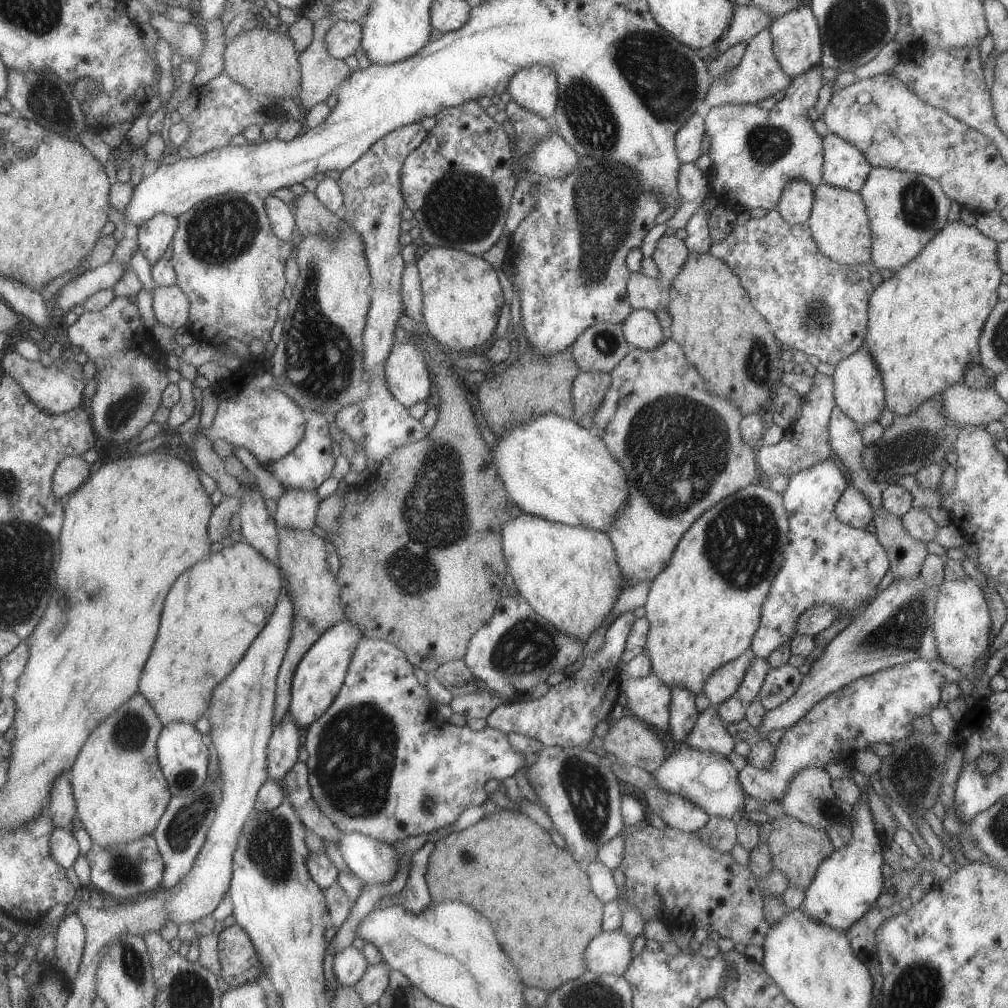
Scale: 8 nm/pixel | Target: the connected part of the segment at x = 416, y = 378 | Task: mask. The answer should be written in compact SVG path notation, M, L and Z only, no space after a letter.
M394 342L385 362L385 373L390 392L402 406L427 403L432 392L432 373L412 343Z

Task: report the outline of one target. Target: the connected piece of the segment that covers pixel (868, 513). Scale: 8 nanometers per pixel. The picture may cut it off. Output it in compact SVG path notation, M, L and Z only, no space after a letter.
M849 484L838 499L835 508L837 517L855 529L866 529L873 519L874 509L861 490Z

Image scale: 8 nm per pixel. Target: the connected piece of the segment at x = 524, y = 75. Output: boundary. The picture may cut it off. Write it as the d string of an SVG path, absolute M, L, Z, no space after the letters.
M533 64L519 70L509 82L509 92L514 101L553 120L558 104L559 82L556 73L546 65Z

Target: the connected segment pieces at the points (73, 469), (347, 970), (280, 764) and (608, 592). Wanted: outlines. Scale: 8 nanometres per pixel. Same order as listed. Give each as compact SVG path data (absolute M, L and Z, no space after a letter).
M66 457L53 474L53 493L59 499L71 495L90 478L94 469L95 466L86 463L82 457Z
M353 946L336 953L333 971L342 987L354 987L369 967L364 953Z
M290 714L274 726L267 750L267 773L270 779L280 782L298 762L300 741L300 727Z
M522 512L501 532L502 553L519 594L557 631L586 641L610 616L623 590L623 574L610 537Z

